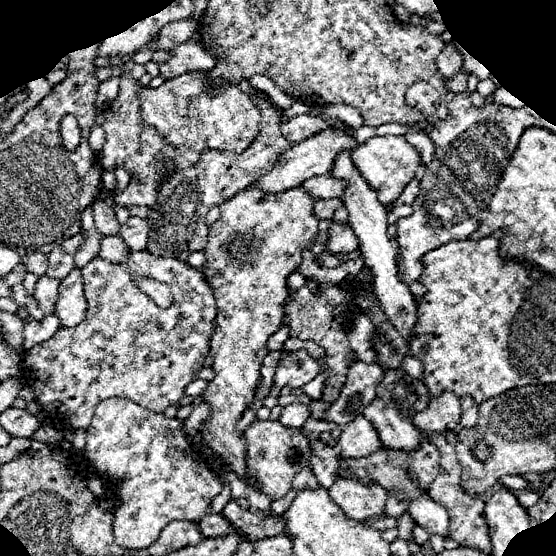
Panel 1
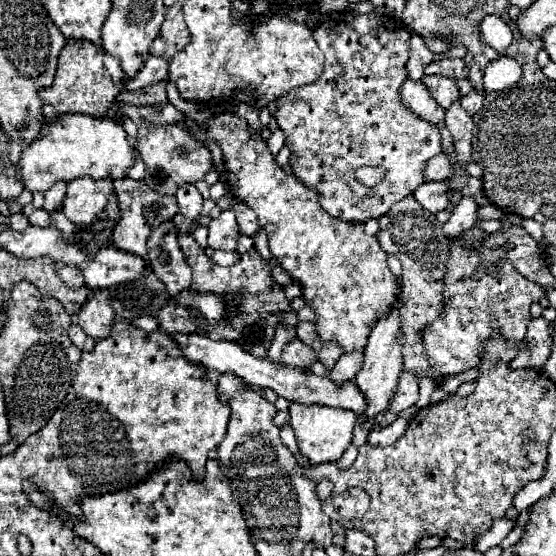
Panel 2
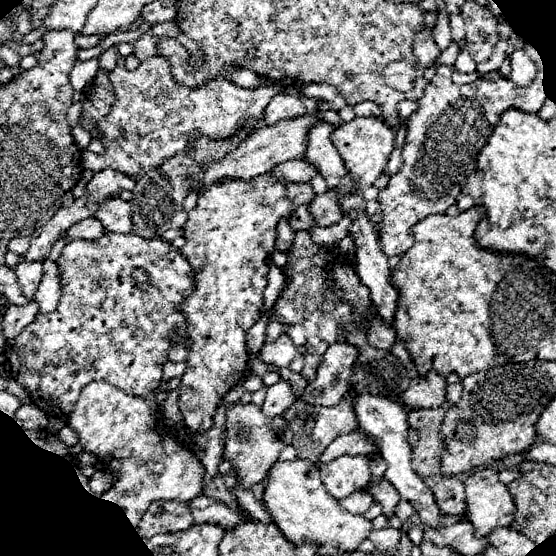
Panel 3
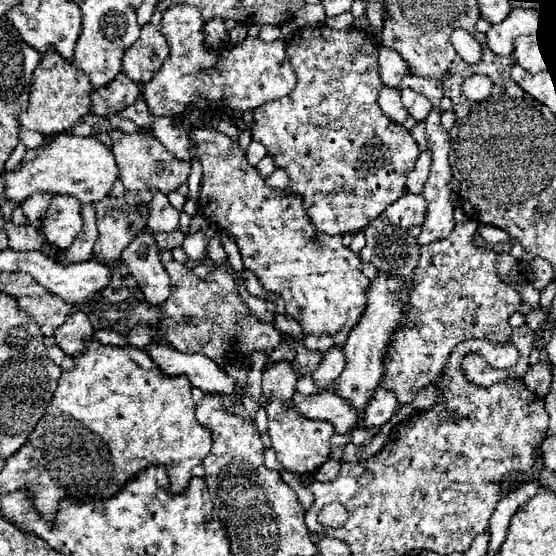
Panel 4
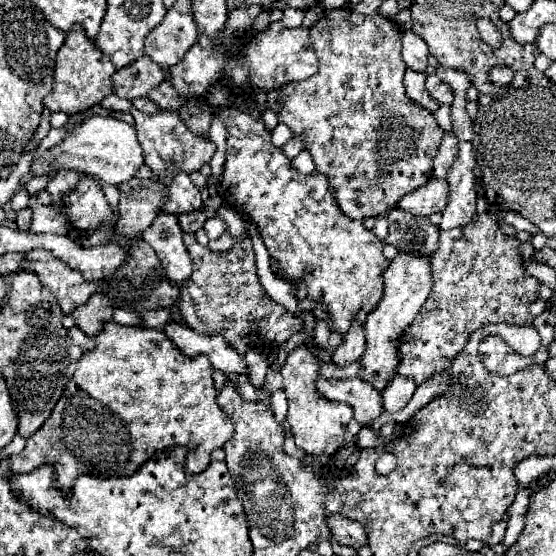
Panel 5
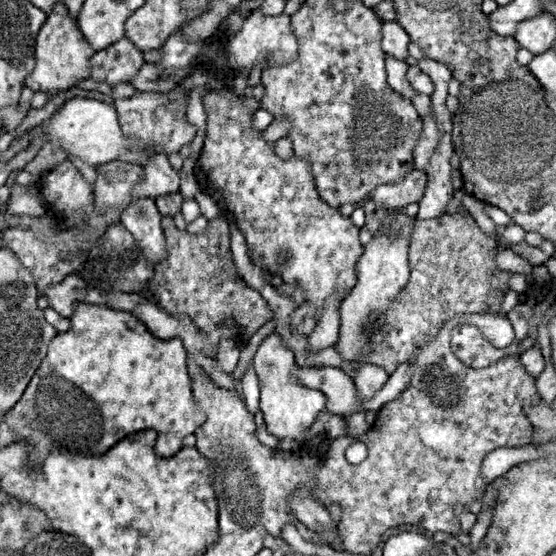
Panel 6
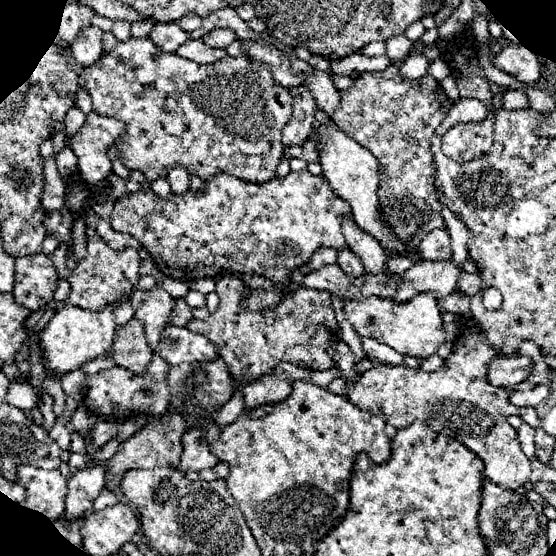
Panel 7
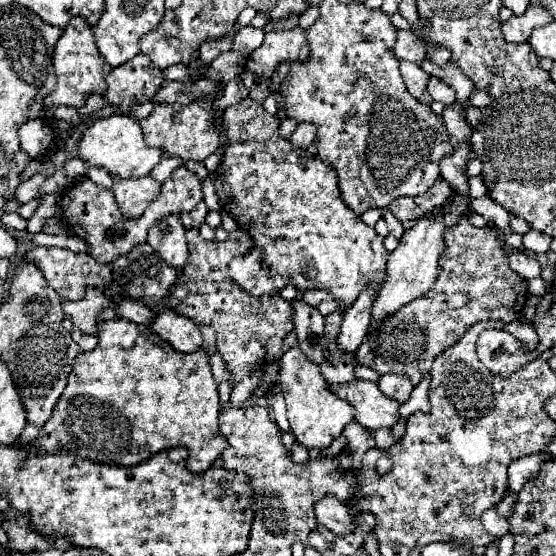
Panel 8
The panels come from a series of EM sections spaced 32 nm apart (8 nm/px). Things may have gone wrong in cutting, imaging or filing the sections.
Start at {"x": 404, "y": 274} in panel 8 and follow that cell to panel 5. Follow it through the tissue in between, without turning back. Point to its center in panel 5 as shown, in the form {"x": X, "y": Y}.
{"x": 408, "y": 282}

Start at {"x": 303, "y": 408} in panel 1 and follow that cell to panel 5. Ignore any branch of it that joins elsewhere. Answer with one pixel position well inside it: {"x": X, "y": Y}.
{"x": 183, "y": 197}

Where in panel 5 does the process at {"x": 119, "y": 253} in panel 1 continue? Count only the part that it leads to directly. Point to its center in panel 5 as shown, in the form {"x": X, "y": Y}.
{"x": 449, "y": 147}

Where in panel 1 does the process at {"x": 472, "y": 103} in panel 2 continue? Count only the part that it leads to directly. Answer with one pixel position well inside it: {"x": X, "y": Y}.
{"x": 37, "y": 262}

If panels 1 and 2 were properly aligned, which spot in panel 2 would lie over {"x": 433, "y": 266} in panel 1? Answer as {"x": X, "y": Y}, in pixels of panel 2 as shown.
{"x": 215, "y": 404}

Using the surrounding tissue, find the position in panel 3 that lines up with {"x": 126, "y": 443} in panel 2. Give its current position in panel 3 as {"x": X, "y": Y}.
{"x": 502, "y": 285}

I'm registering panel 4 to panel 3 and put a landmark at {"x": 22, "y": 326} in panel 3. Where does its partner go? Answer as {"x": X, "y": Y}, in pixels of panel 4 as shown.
{"x": 384, "y": 67}

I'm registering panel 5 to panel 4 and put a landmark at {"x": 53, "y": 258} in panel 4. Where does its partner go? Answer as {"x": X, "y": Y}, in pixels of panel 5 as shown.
{"x": 75, "y": 239}

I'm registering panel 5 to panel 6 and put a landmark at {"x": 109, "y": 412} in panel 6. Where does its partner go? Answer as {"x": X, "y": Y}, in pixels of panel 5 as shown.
{"x": 137, "y": 429}

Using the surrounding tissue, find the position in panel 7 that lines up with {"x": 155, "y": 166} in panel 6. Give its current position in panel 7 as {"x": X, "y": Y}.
{"x": 141, "y": 305}

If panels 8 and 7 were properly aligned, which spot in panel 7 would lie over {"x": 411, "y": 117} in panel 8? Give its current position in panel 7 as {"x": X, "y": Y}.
{"x": 224, "y": 76}

